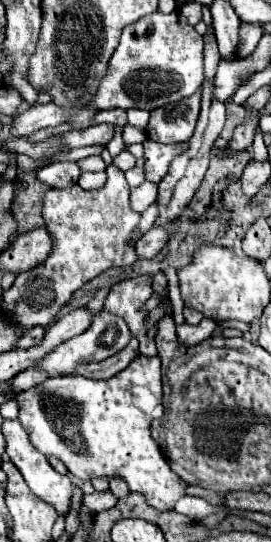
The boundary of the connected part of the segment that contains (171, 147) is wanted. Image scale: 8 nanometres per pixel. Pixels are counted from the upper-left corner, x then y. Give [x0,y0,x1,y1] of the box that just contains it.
[143,140,189,182]

